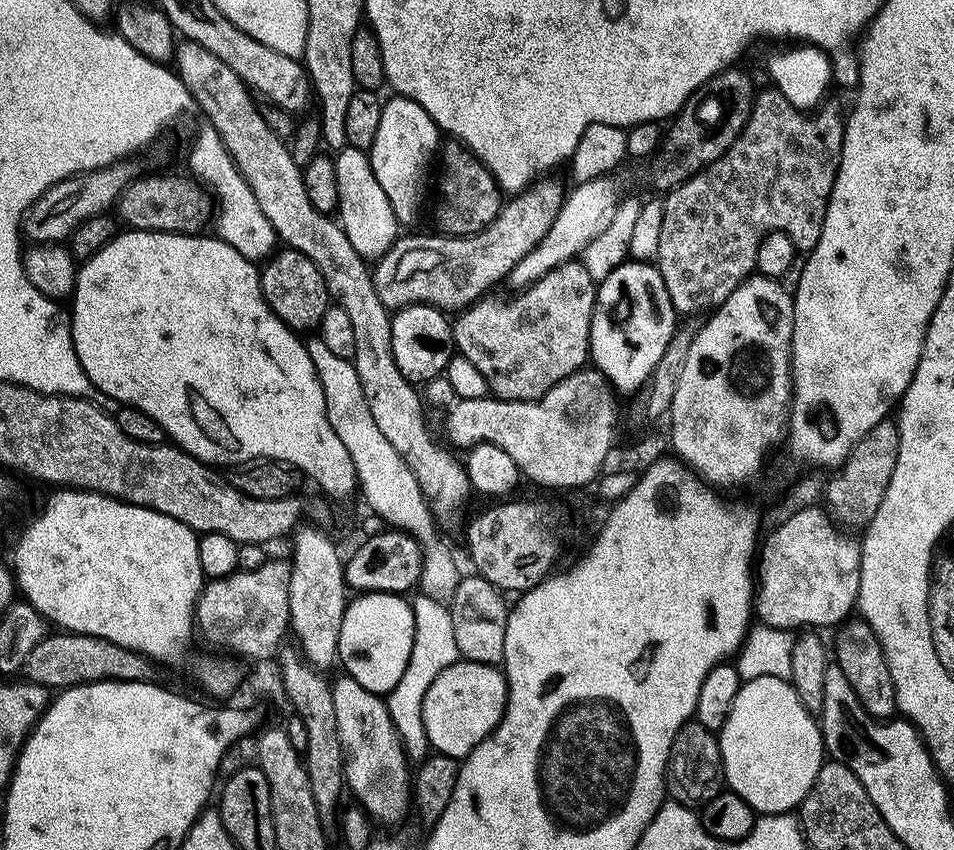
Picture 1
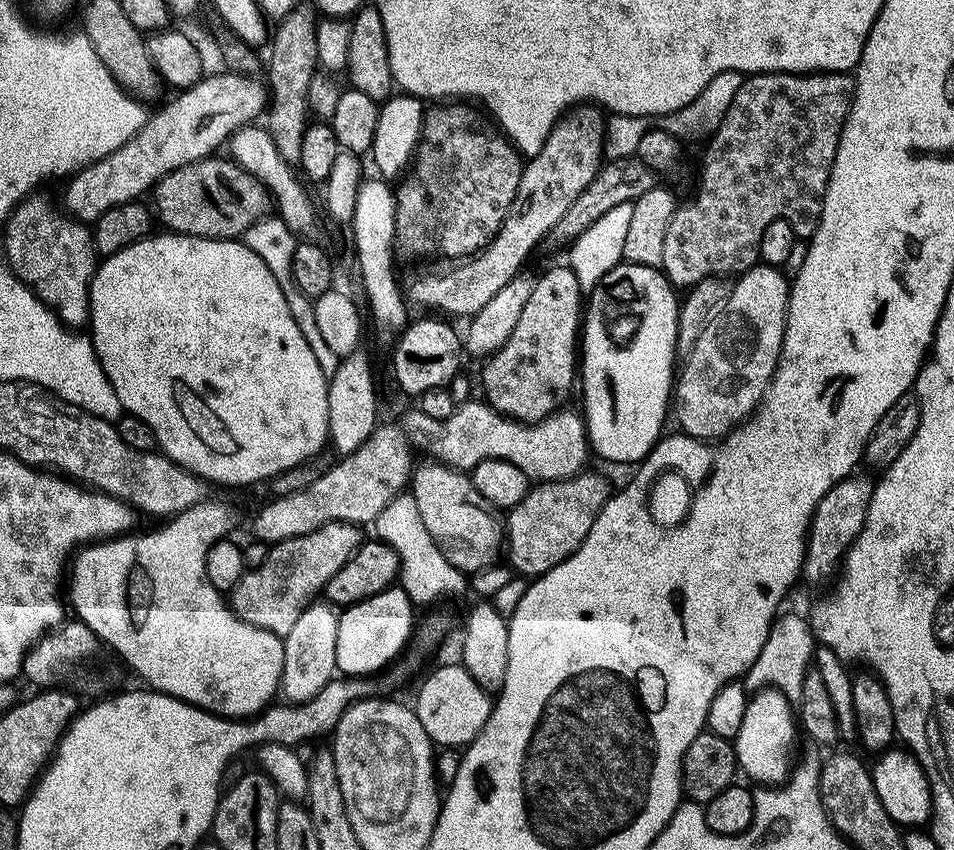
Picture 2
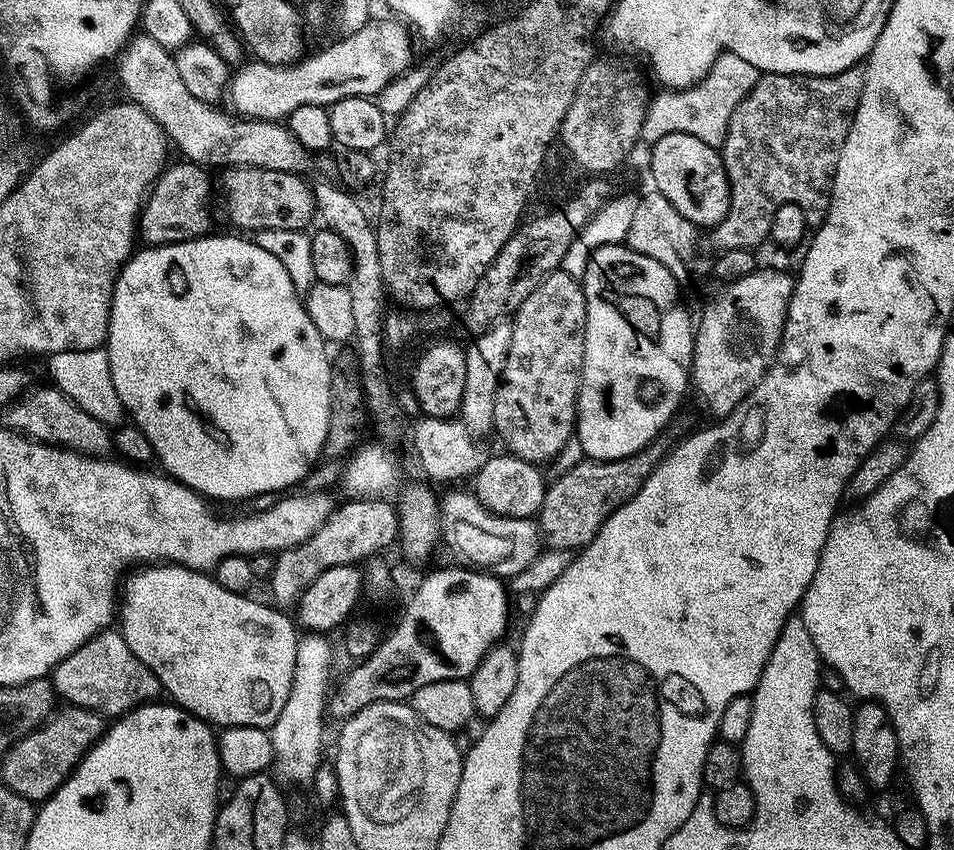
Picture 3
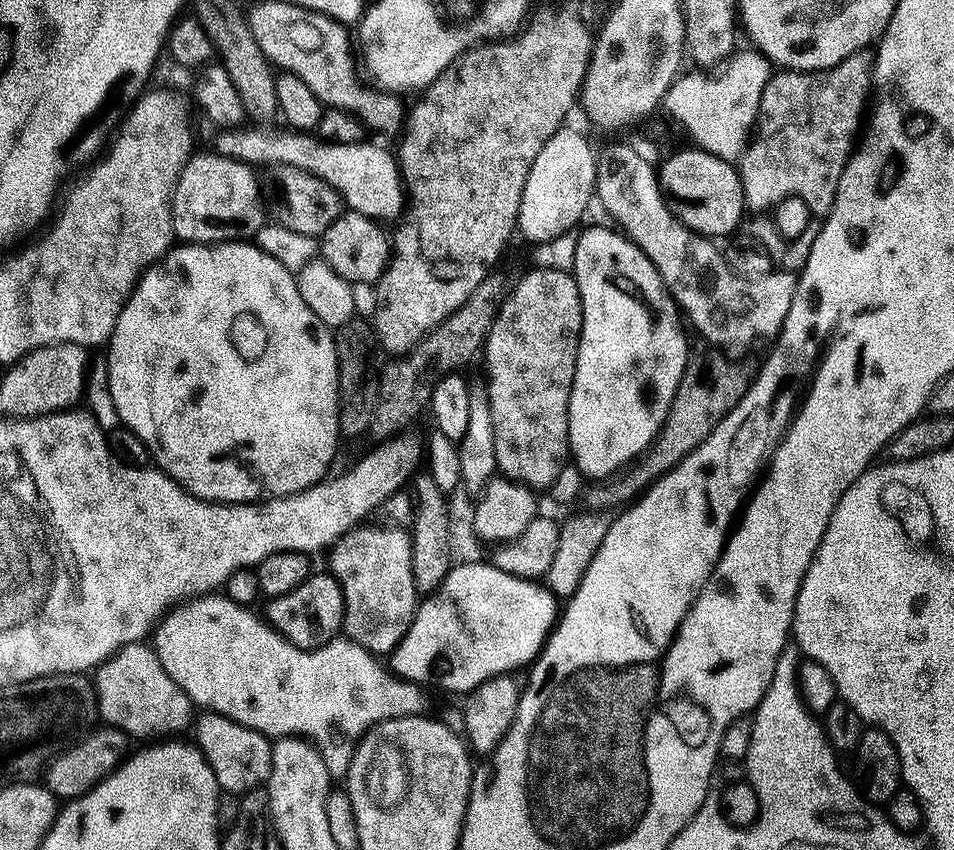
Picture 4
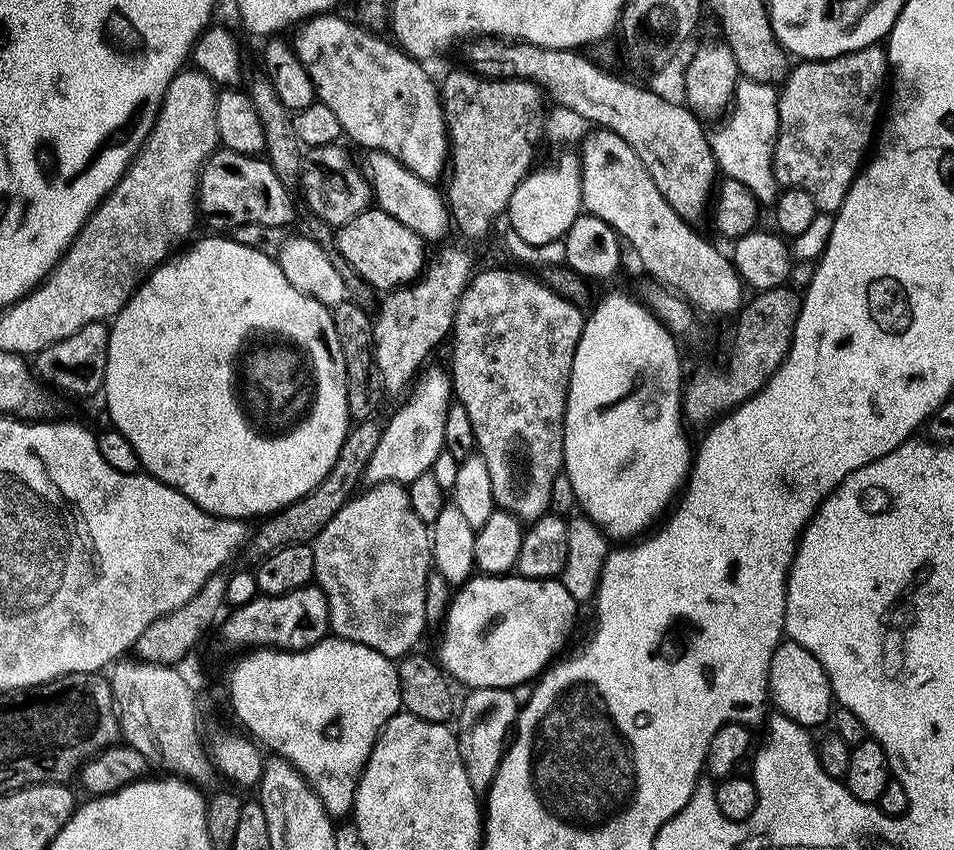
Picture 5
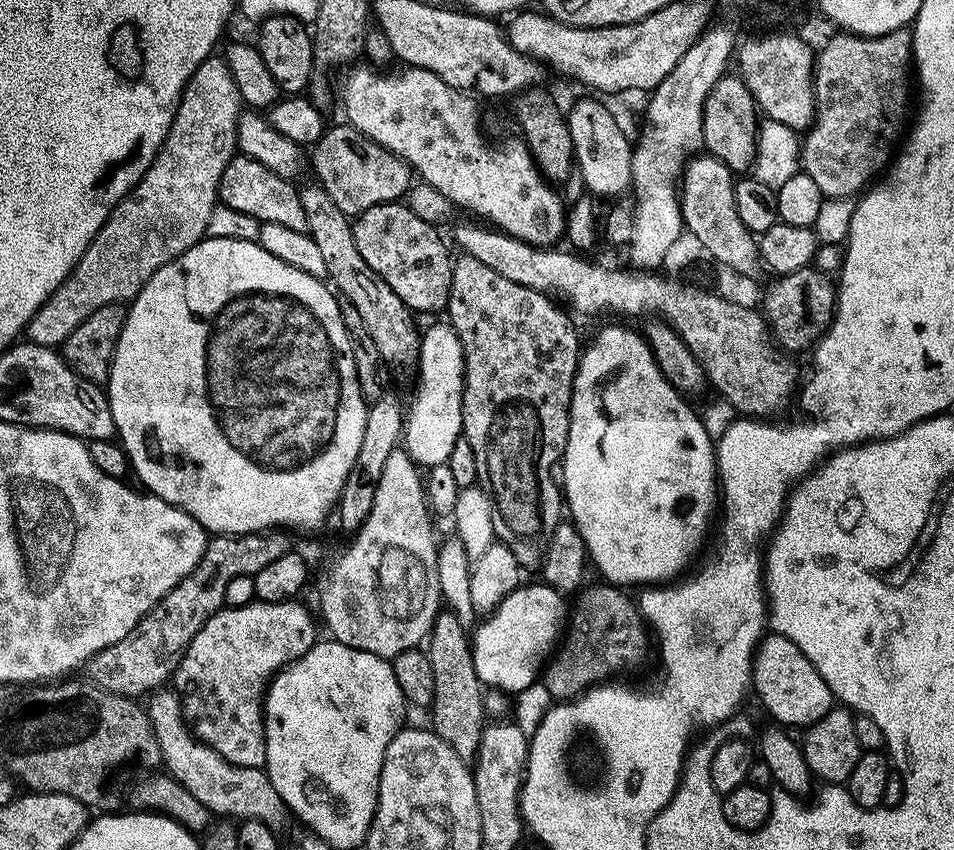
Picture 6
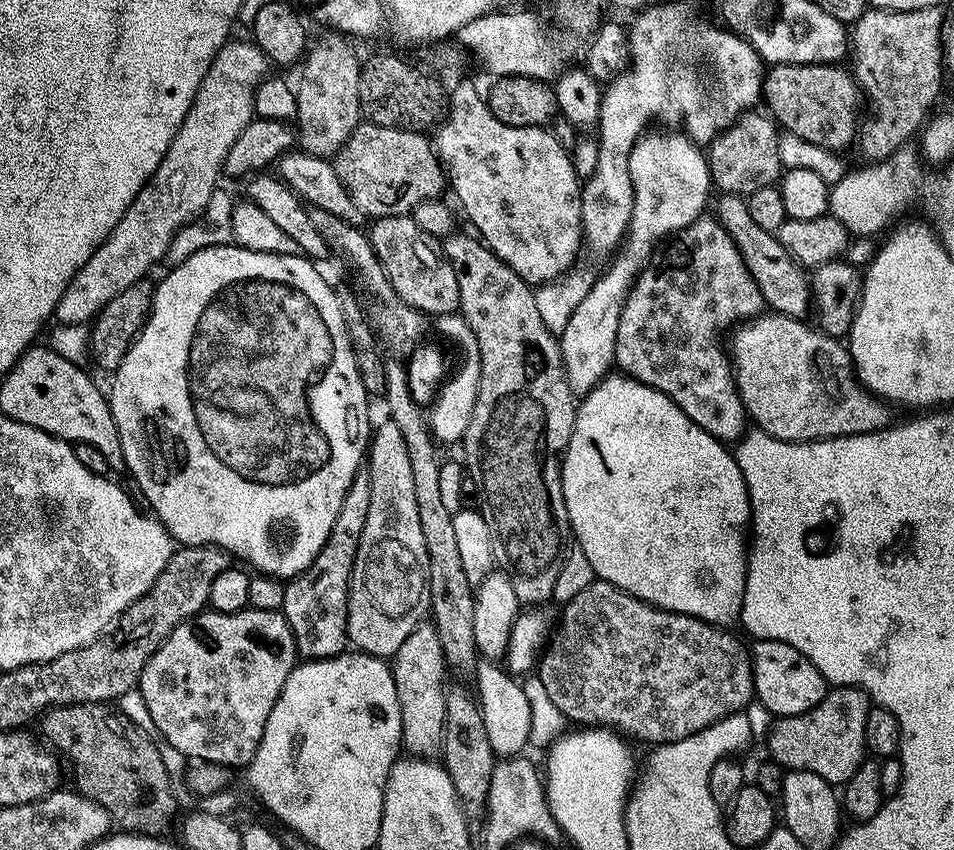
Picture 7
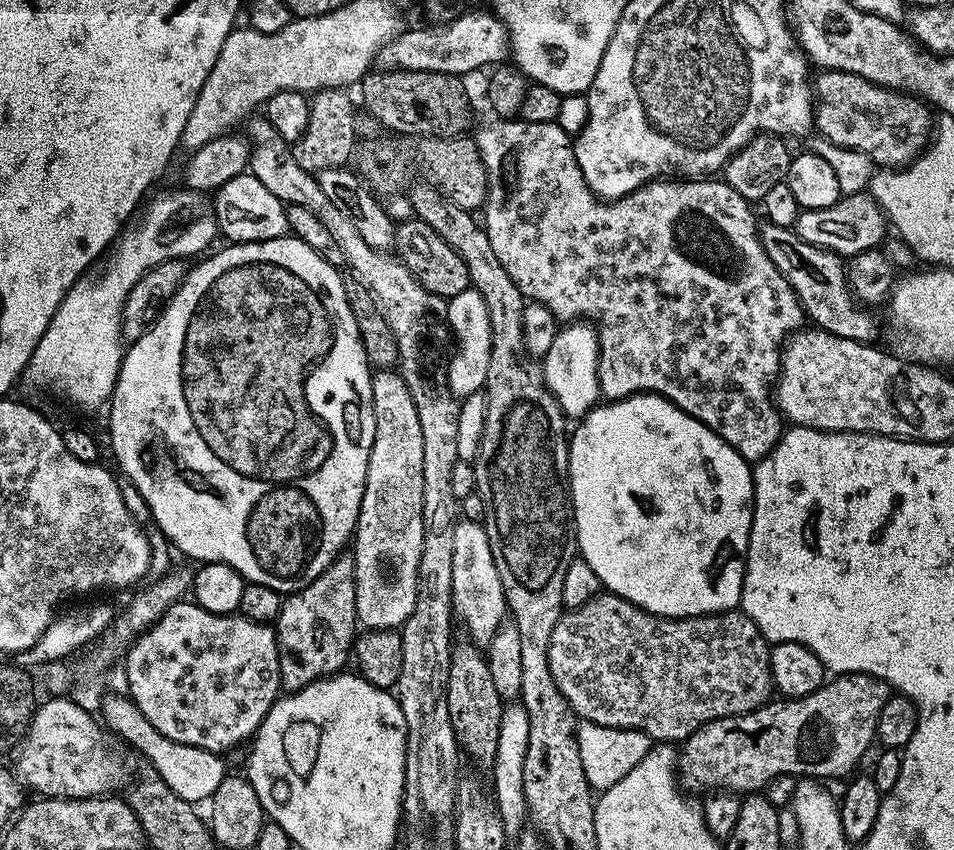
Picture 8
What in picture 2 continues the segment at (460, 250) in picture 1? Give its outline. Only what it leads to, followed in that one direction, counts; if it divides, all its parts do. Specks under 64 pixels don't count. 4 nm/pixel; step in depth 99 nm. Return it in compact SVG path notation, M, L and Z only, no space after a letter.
M577 106L561 116L552 128L542 150L525 163L524 173L518 182L518 194L506 210L506 218L498 234L475 256L452 262L449 268L437 272L424 272L406 284L406 296L413 304L424 308L437 308L437 313L471 318L506 286L514 277L521 275L528 255L545 239L551 237L554 226L562 222L562 214L574 206L574 198L594 182L604 155L604 125L606 116L599 107Z

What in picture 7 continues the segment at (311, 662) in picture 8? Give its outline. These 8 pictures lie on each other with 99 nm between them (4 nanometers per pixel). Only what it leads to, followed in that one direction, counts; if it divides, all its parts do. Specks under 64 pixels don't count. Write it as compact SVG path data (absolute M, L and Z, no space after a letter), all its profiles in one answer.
M361 466L354 474L354 482L350 482L346 490L342 510L338 510L330 537L323 544L318 558L304 572L285 583L281 612L290 622L297 655L301 659L328 659L347 649L349 586L362 531L366 526L366 518L370 515L371 485L371 471Z

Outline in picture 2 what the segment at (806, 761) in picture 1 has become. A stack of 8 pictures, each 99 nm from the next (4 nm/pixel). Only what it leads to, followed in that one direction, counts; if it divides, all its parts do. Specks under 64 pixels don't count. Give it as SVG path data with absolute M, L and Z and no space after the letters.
M776 688L757 691L748 701L742 730L738 730L734 741L739 771L757 780L755 783L760 786L783 784L794 767L792 751L796 748L796 732L798 736L798 716L789 699Z

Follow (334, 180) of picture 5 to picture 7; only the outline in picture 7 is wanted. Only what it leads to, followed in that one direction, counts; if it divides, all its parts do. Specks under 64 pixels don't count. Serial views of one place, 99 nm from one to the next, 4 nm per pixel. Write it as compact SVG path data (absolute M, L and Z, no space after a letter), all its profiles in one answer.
M361 122L346 138L334 157L336 173L348 191L353 205L362 208L370 217L403 216L411 213L422 200L443 197L446 192L446 168L441 164L431 139L423 136L423 131L413 130L408 126L382 126L371 122Z

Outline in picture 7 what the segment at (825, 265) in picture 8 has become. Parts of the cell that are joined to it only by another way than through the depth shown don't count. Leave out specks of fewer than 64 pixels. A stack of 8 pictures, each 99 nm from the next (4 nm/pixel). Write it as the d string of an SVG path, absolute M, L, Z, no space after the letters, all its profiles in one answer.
M724 194L719 197L715 215L720 224L732 236L733 242L738 246L750 274L758 282L760 293L764 296L765 303L777 312L783 312L785 316L803 317L804 311L809 311L812 300L809 273L802 267L799 260L782 246L779 235L775 232L767 232L754 222L748 209L748 201L740 194Z

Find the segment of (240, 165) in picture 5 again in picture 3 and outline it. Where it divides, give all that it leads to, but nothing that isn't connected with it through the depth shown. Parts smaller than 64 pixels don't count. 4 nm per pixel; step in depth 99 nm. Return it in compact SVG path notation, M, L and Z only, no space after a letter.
M169 163L161 172L151 192L148 193L144 207L138 217L138 236L145 245L177 244L183 240L194 240L209 235L212 212L208 209L208 199L214 192L214 180L209 169L199 164Z

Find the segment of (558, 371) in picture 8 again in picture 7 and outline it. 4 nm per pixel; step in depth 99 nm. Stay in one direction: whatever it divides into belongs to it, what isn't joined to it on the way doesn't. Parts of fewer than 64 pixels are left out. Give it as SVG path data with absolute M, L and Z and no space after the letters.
M649 131L632 147L628 165L634 190L634 206L628 231L612 258L615 258L612 265L605 267L597 275L590 294L582 298L578 310L570 314L566 330L559 333L560 353L573 393L591 392L613 367L618 318L622 314L622 306L628 291L632 289L632 283L649 263L648 255L652 252L656 236L662 236L666 232L674 234L696 220L705 211L708 191L713 191L712 172L708 168L708 158L701 145L694 143L692 137L683 131L668 131L672 132Z

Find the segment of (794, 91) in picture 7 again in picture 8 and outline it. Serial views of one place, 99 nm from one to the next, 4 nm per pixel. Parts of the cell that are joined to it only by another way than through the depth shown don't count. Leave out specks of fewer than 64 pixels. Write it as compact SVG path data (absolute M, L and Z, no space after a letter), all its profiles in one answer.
M824 70L814 80L814 128L823 139L850 150L862 150L876 166L903 166L917 160L930 143L930 120L924 117L925 105L911 94L885 90L862 82L858 74Z

